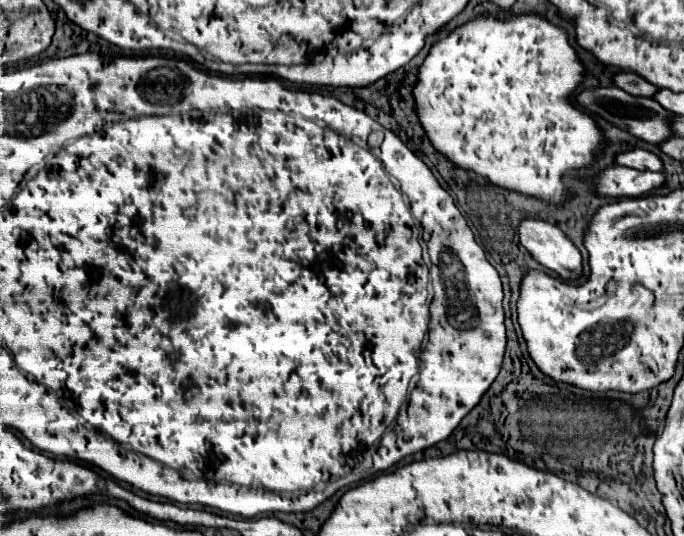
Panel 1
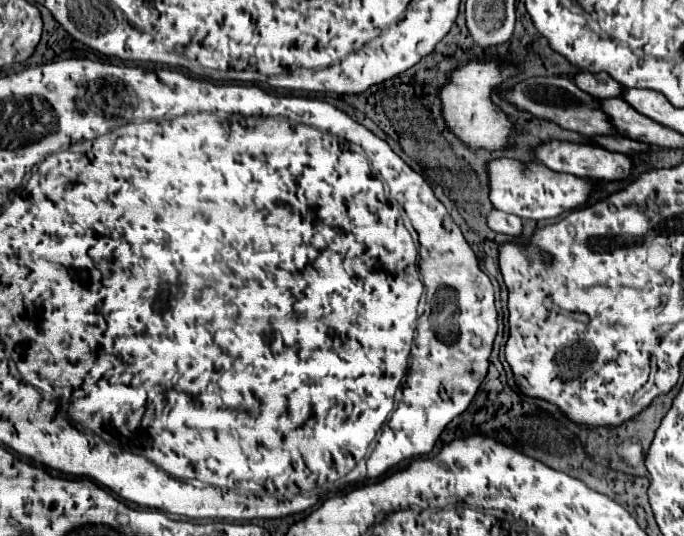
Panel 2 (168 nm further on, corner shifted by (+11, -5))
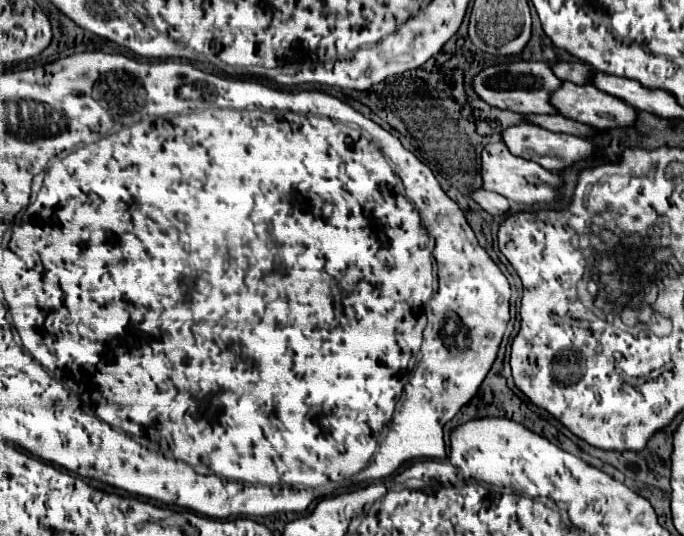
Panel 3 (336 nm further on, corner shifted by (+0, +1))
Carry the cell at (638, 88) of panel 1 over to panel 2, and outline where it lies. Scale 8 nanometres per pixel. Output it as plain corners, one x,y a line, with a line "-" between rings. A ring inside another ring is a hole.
577,72
573,80
583,92
589,92
595,98
611,98
621,96
623,86
617,84
609,74
591,74
591,72

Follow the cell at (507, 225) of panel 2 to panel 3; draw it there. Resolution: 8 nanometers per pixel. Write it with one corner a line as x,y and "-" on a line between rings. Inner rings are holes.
476,190
472,192
472,198
492,216
502,216
510,210
510,204
504,196
496,194
496,192
488,192
488,190

